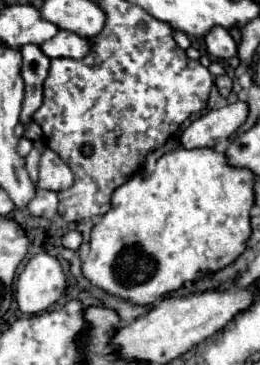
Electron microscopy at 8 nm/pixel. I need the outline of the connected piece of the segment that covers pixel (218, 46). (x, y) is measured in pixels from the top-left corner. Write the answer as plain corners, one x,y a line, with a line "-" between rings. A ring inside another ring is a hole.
213,27
211,33
205,37
207,51
213,59
231,59
237,55
237,45
227,29

